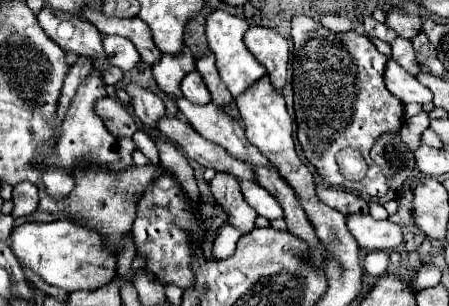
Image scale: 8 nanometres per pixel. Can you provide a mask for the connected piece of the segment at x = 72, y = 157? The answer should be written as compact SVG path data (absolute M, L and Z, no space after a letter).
M91 74L77 90L77 96L73 98L69 112L63 120L63 134L59 138L57 154L45 162L45 174L43 174L43 184L51 196L65 196L73 190L73 178L71 178L71 168L75 168L79 162L89 162L89 164L99 164L109 170L123 170L131 166L131 154L137 148L131 138L115 138L113 134L107 132L103 120L93 112L93 104L97 98L105 96L105 84L99 78L99 74Z

